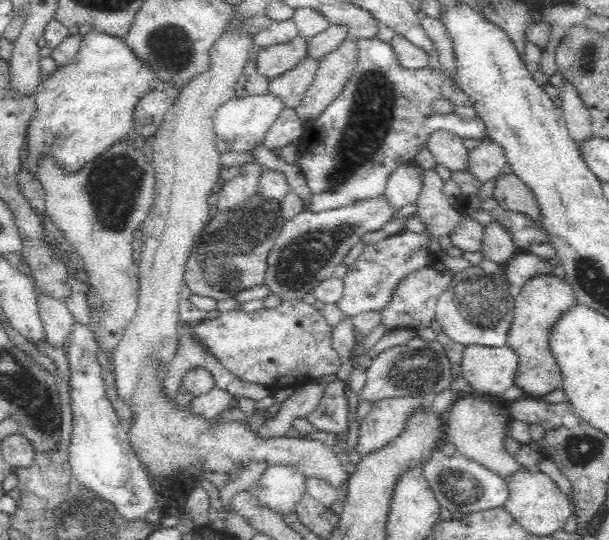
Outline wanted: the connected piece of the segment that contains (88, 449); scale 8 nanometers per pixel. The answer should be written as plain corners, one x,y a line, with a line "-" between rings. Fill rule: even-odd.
77,321
69,334
67,357
70,363
69,398
73,414
68,454
74,479
112,503
124,521
147,520
148,513
157,508
156,493
152,491
149,474
129,439
131,426
118,419
106,395
105,381
96,354
95,336
89,327

